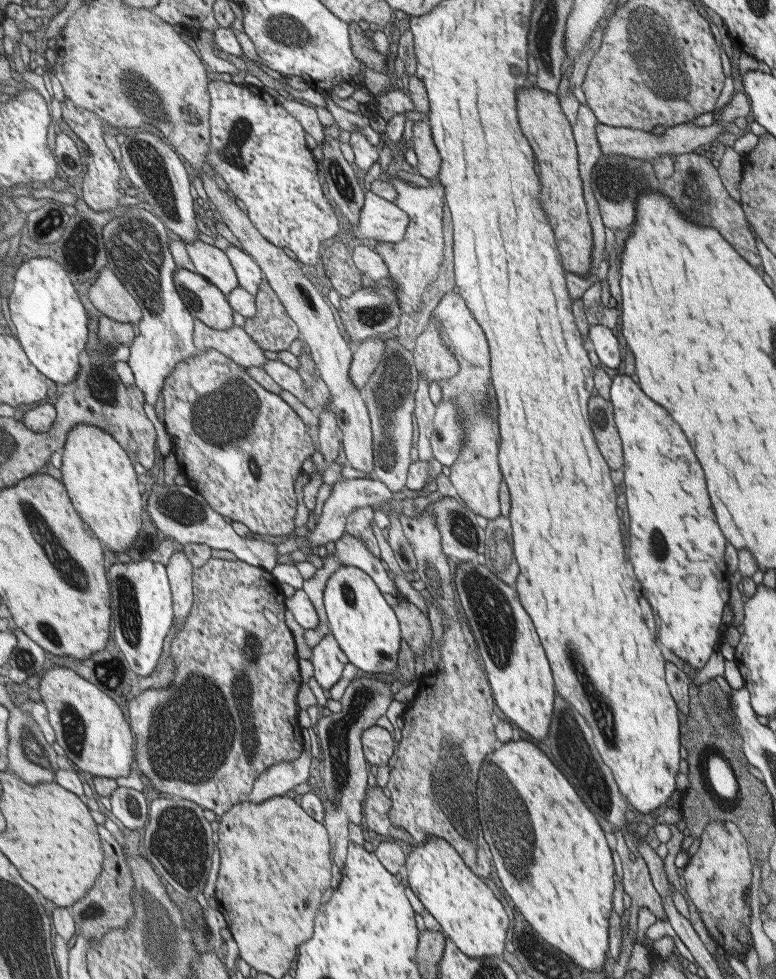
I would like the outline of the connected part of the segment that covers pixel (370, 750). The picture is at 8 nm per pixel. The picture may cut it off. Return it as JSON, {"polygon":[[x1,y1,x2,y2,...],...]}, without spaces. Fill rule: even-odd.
{"polygon":[[377,725,363,730,360,743,364,760,375,767,389,765,396,748,396,738,391,737,385,728]]}

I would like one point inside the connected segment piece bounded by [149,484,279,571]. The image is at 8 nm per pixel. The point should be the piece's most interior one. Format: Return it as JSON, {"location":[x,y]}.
{"location":[179,512]}

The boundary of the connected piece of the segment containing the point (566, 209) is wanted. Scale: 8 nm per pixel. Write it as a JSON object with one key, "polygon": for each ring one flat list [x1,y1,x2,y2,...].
{"polygon":[[537,87,521,88,521,96,517,96,517,116,521,116,521,128,525,128,525,136,529,136,529,144,533,144,533,152,537,152,537,166,541,172,541,208,547,215,549,224,554,232,556,249,560,254,561,264,567,272,583,277,589,270,591,256,591,230,587,222,587,207,583,202,581,192,581,177,577,172,577,152,575,142,571,138,571,128,557,100,556,93,550,93]]}

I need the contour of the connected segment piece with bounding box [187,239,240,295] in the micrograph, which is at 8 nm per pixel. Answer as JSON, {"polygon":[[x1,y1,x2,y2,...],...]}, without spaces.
{"polygon":[[199,239,190,242,187,248,196,264,195,271,215,284,219,290,228,295,240,288,238,274,225,251]]}

